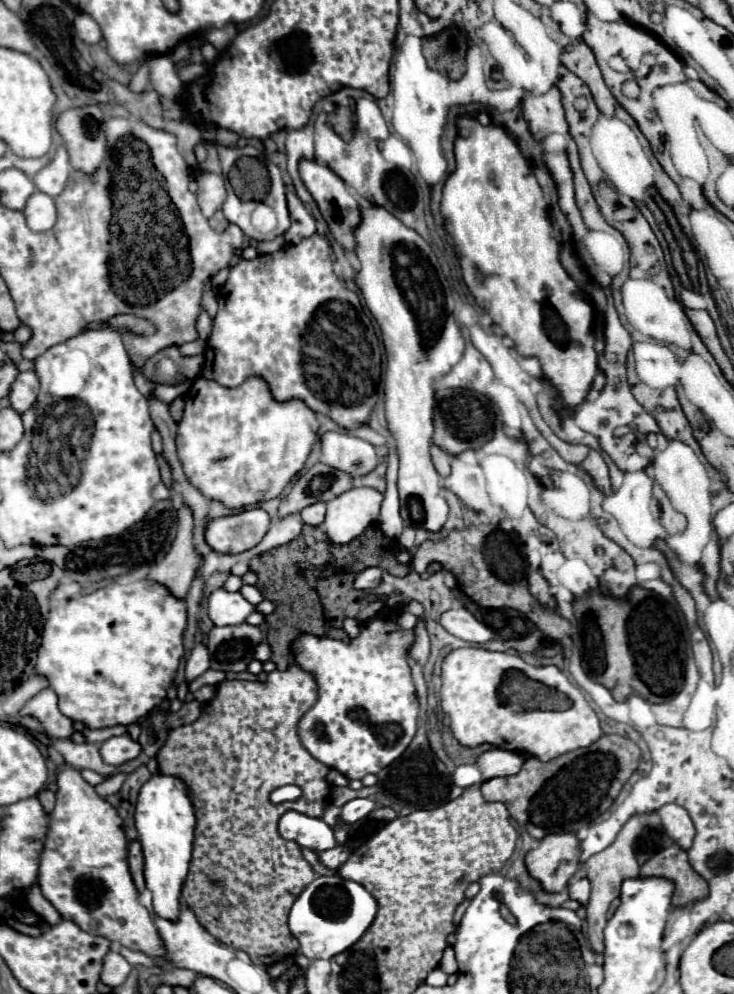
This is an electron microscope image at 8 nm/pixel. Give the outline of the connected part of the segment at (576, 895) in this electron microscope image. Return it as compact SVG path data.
M579 878L579 880L573 880L569 884L569 896L573 900L579 900L583 906L587 904L589 900L589 880L587 878Z

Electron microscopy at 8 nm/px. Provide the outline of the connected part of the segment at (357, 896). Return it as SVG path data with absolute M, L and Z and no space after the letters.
M339 874L319 876L295 900L295 904L291 908L291 914L289 914L289 930L299 940L303 956L307 956L307 958L327 958L329 960L329 958L345 952L347 948L351 948L365 934L365 930L373 922L375 914L377 914L377 902L359 882L345 880Z

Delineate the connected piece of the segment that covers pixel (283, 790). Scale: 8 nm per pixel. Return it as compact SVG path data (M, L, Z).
M281 786L277 790L271 792L269 800L273 804L281 804L281 802L291 802L291 800L297 800L301 796L301 788L299 786Z

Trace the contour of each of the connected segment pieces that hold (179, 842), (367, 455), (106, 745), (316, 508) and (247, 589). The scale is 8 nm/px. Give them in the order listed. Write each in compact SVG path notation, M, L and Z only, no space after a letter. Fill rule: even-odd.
M153 774L139 790L135 826L145 856L145 882L153 894L153 912L177 920L179 896L191 862L191 844L195 830L195 810L187 784L177 776Z
M327 432L321 438L321 462L361 478L379 464L375 448L347 432Z
M129 734L113 736L101 744L101 758L113 766L119 766L119 764L125 764L125 762L137 758L139 752L141 752L139 742L131 740Z
M317 502L317 504L305 506L305 508L301 510L301 518L303 518L305 524L319 526L319 524L325 520L325 502Z
M243 586L239 592L241 592L241 594L245 596L245 600L249 600L253 606L257 606L259 602L263 602L263 594L259 592L257 586Z

